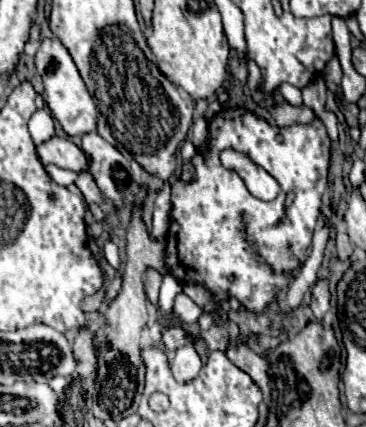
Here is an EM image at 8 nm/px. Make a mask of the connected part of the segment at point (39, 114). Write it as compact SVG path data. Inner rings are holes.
M38 109L28 121L28 131L30 131L36 145L48 141L54 135L54 119L52 119L52 115L46 109Z

